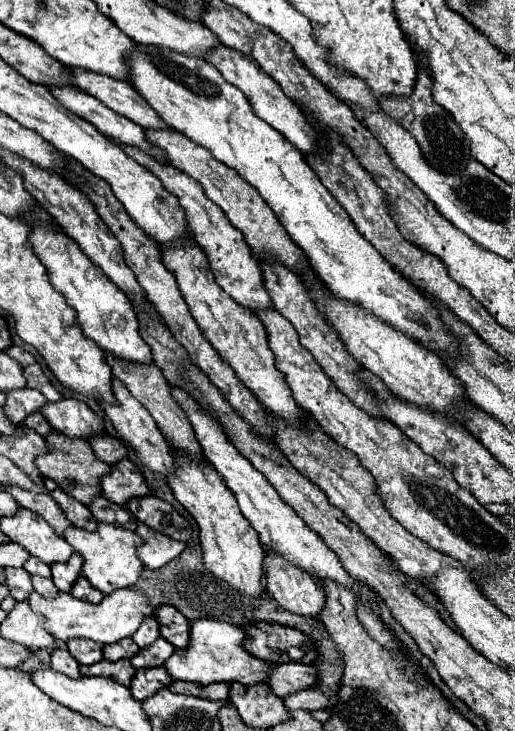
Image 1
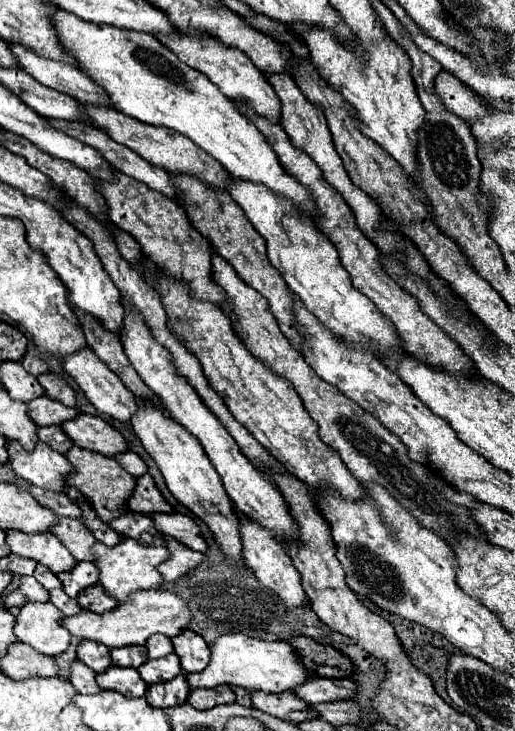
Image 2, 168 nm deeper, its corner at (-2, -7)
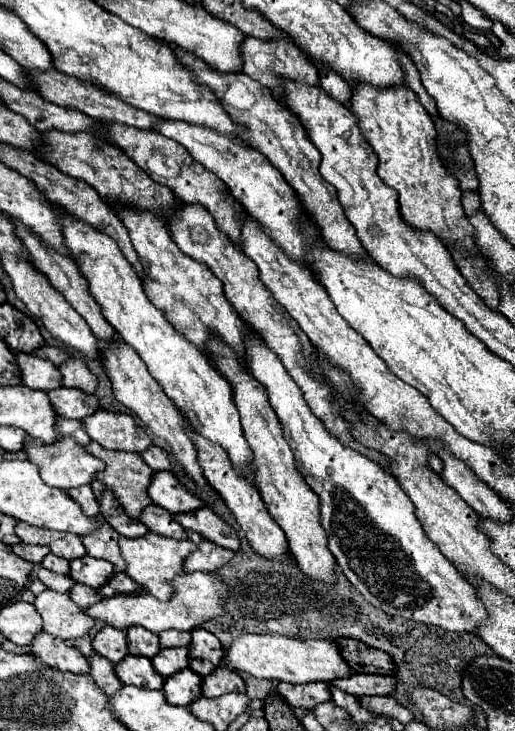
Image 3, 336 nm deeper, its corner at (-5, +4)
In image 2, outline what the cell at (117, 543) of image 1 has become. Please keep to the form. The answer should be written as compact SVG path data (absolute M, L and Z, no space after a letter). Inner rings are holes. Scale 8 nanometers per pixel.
M122 537L118 545L114 547L106 547L102 543L96 543L92 547L94 557L96 557L96 567L100 571L98 575L98 585L110 595L114 597L118 603L126 601L126 597L132 591L140 591L140 589L152 589L158 587L162 583L162 577L158 573L158 565L162 561L168 559L168 549L166 547L154 547L154 545L140 545L138 541L130 539L130 537Z

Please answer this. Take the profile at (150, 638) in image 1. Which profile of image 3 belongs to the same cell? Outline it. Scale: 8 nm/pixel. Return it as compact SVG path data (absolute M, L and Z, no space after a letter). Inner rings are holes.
M163 630L159 634L161 648L175 648L175 646L189 646L191 632L179 632L179 630Z

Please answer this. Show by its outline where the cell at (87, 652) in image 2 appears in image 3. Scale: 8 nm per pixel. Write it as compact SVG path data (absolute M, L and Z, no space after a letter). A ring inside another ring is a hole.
M105 626L101 632L97 632L97 636L93 640L93 648L101 656L105 656L113 664L117 664L121 658L125 658L129 654L127 632L121 632L119 628L113 628L113 626Z

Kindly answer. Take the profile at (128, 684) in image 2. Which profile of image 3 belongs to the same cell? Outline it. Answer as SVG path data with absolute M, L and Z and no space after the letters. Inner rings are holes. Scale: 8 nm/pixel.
M127 656L119 664L115 664L115 674L123 684L131 684L139 688L161 690L165 684L165 678L157 674L151 660L145 656Z

